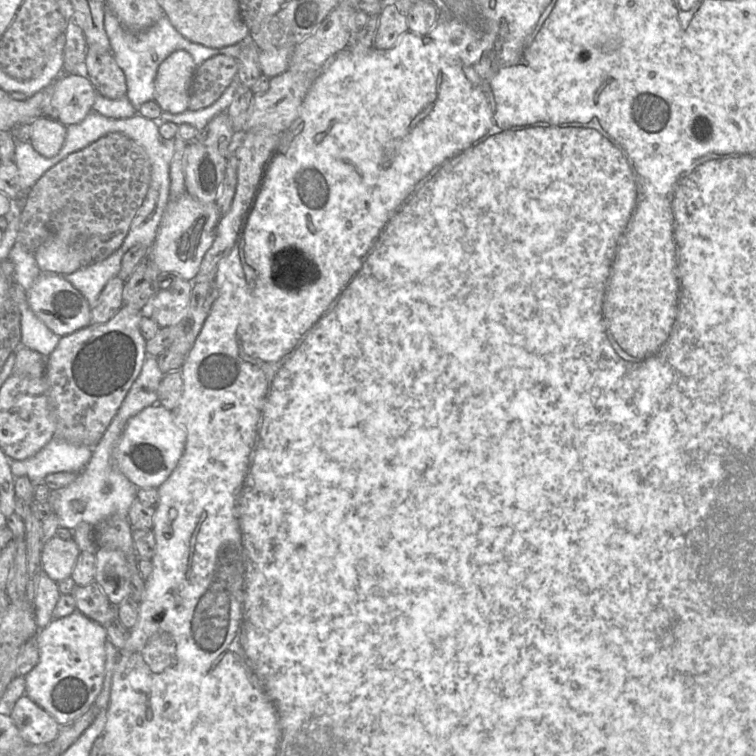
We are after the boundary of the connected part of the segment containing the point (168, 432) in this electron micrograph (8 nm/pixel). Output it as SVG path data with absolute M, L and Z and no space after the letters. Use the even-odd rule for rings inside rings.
M156 403L129 419L115 448L114 459L119 470L137 488L160 488L177 468L186 446L186 433L175 411Z

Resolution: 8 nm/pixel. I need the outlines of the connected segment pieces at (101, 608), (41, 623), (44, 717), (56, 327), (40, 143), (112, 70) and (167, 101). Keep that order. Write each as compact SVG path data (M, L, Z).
M96 581L85 586L76 585L71 595L75 599L77 610L101 625L118 617L117 606L109 601Z
M43 570L34 579L35 621L39 629L46 627L53 619L53 610L61 595L58 582L52 580Z
M26 694L14 703L9 715L22 739L29 744L51 743L61 728L51 714Z
M42 273L26 291L29 307L55 334L65 336L91 323L91 306L86 298L61 274Z
M41 116L31 123L30 143L34 150L45 158L56 156L61 150L67 127L47 116Z
M87 47L83 70L98 94L109 99L126 95L125 74L111 52L98 52Z
M185 50L171 53L158 67L155 101L162 111L179 114L189 109L190 87L197 65Z

